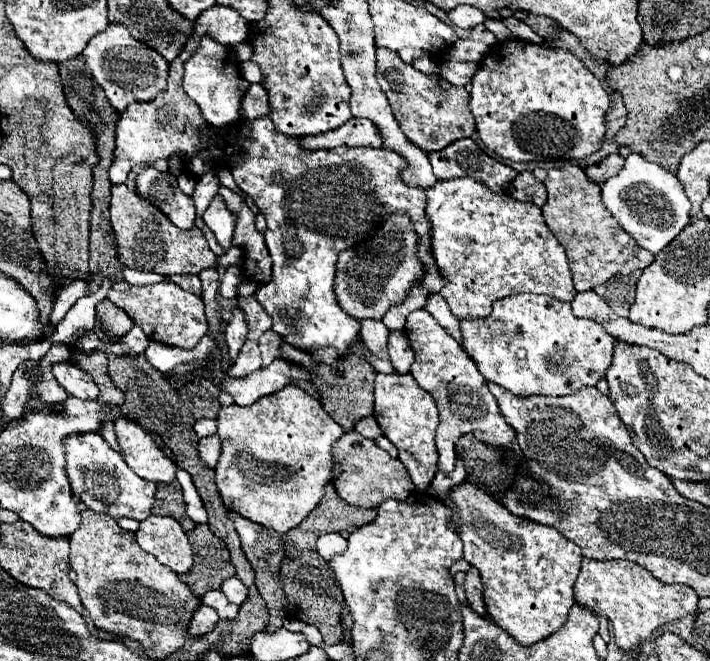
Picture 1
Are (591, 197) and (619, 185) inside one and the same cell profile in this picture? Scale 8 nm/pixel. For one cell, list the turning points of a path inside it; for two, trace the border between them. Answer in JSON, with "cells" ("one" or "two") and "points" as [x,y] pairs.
{"cells":"two","points":[[601,186],[603,203],[617,220],[617,223],[637,242],[637,245],[650,251],[655,256]]}

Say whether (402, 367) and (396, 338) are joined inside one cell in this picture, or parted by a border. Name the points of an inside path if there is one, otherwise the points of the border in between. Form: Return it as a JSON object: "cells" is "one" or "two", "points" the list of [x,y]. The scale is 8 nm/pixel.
{"cells":"one","points":[[402,356]]}

